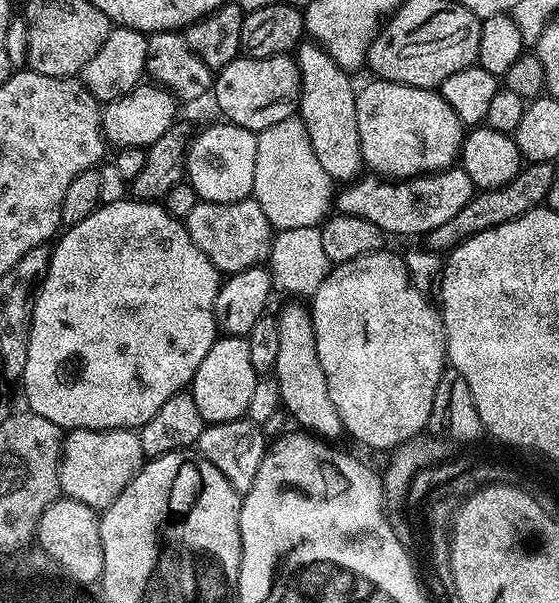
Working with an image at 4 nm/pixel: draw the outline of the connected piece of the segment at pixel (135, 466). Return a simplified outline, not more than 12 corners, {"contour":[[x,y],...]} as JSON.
{"contour":[[132,429],[68,430],[62,494],[104,511],[145,464]]}

